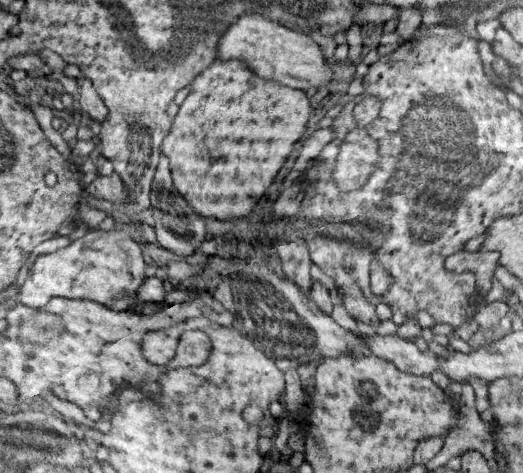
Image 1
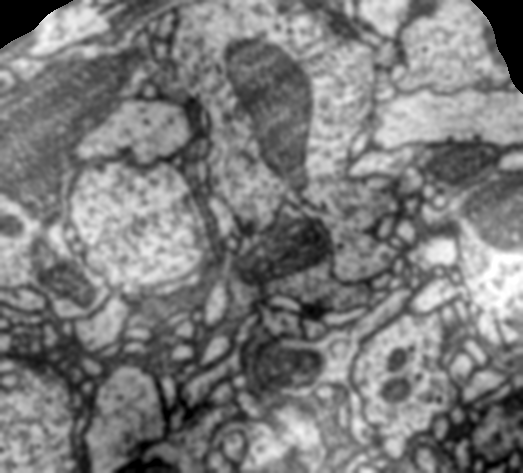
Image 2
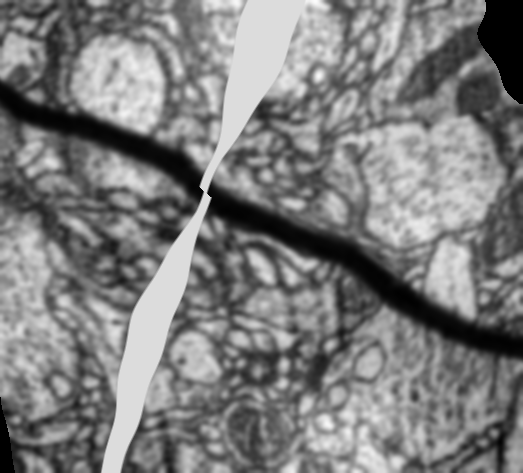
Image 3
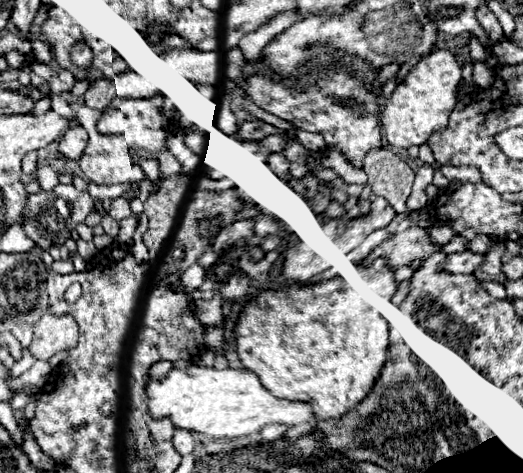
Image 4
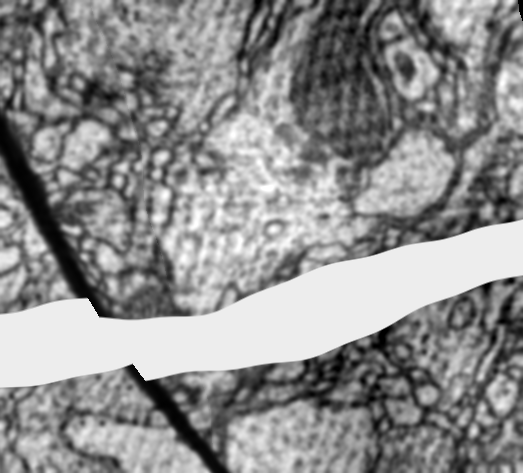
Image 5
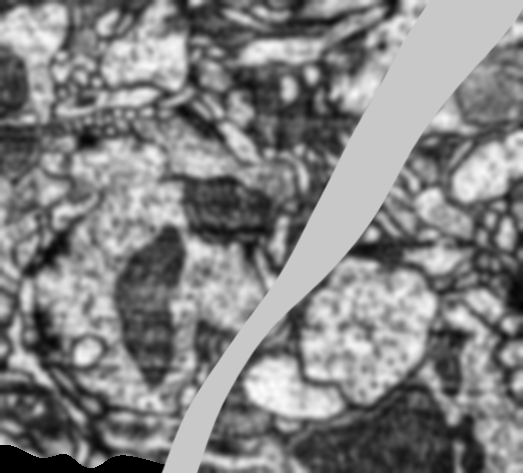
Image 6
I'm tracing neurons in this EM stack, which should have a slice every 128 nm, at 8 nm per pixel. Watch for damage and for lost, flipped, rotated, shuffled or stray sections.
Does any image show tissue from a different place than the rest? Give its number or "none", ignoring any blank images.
none

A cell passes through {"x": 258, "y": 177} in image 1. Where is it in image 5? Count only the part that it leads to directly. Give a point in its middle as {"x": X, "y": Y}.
{"x": 310, "y": 468}

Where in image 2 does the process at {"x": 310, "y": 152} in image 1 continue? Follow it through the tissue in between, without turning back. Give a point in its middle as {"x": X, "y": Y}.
{"x": 225, "y": 219}

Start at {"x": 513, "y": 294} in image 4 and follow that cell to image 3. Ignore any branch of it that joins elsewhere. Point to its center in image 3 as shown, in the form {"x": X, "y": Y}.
{"x": 389, "y": 31}

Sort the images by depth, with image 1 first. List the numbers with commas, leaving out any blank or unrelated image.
1, 2, 6, 4, 3, 5

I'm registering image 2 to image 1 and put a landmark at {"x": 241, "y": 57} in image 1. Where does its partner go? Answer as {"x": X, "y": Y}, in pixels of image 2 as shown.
{"x": 89, "y": 172}

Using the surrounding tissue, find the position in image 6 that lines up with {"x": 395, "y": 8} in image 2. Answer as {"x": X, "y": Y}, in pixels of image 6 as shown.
{"x": 1, "y": 308}

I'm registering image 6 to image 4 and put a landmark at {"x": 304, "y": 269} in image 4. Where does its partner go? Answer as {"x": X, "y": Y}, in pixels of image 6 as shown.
{"x": 390, "y": 276}

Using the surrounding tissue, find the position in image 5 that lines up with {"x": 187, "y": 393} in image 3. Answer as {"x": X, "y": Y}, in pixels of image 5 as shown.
{"x": 50, "y": 140}

